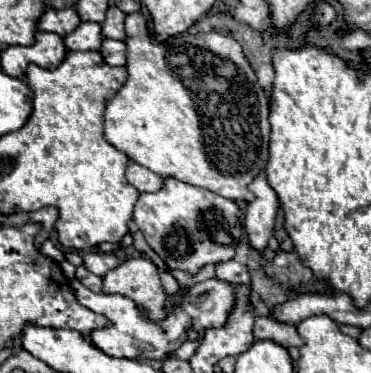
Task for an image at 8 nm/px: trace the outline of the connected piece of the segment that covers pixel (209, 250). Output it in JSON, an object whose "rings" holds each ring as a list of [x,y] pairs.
{"rings":[[[164,178],[164,186],[158,192],[140,194],[134,206],[134,222],[144,234],[148,246],[166,262],[168,268],[178,268],[190,274],[196,274],[206,264],[230,260],[230,256],[226,256],[226,244],[236,246],[244,232],[240,208],[234,200],[184,184],[176,178]]]}

